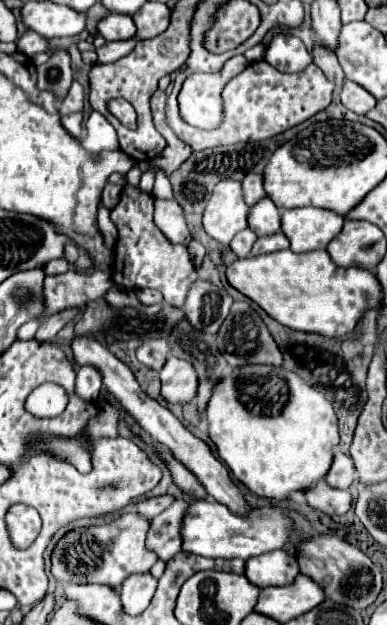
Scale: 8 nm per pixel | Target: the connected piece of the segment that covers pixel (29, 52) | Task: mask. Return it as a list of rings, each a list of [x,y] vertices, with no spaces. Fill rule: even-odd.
[[[26,30],[26,34],[18,42],[18,50],[24,52],[26,56],[34,56],[38,52],[46,52],[48,50],[48,42],[44,38],[40,38],[38,34]]]

